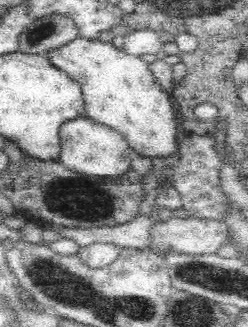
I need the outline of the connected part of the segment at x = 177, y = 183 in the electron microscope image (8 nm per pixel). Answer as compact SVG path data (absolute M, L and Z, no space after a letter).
M194 132L186 133L180 149L178 149L179 160L172 173L172 185L182 198L182 209L187 211L190 216L222 220L225 207L230 205L230 201L221 190L221 179L219 178L221 163L212 144L212 136L201 136Z

